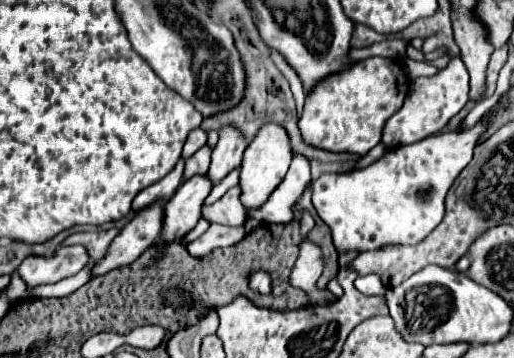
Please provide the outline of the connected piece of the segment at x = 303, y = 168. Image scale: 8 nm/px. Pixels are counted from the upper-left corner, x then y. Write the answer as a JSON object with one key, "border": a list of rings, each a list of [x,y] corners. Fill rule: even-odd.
{"border":[[[294,156],[290,170],[284,182],[272,192],[268,202],[256,210],[250,210],[250,218],[256,218],[260,224],[286,224],[294,218],[294,206],[302,194],[310,188],[310,162],[304,156]]]}

